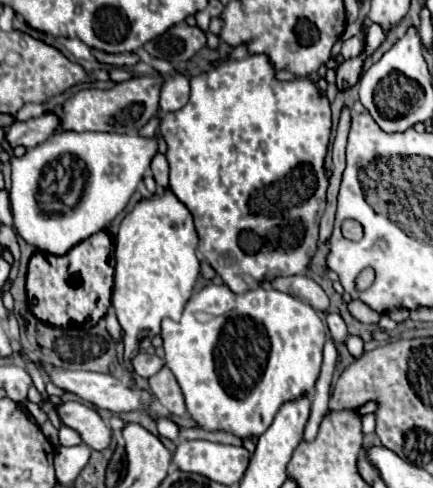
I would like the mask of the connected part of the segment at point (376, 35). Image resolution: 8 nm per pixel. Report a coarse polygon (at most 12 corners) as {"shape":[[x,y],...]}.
{"shape":[[371,23],[366,43],[375,43],[375,50],[385,40],[380,25]]}

